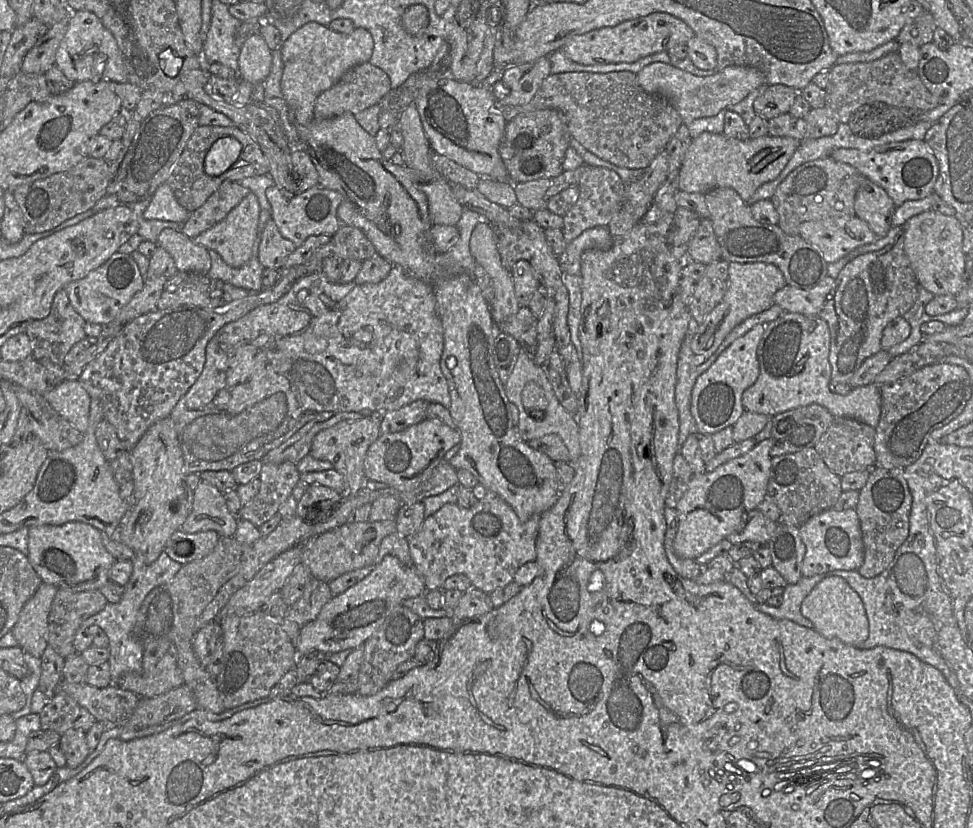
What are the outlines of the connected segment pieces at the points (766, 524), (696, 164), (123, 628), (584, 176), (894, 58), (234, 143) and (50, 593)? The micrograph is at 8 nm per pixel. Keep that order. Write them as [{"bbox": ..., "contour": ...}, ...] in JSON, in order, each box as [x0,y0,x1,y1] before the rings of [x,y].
[{"bbox":[725,509,777,546],"contour":[[[755,509],[749,514],[744,526],[730,533],[725,539],[733,545],[748,541],[766,546],[777,526],[777,522],[767,519]]]},{"bbox":[678,132,801,202],"contour":[[[703,132],[692,139],[678,174],[678,190],[705,194],[714,188],[731,188],[744,202],[764,183],[776,179],[801,141],[791,137],[763,136],[737,140],[724,134]]]},{"bbox":[80,551,182,685],"contour":[[[166,551],[160,553],[158,558],[150,564],[146,564],[143,558],[136,556],[133,560],[133,572],[129,581],[124,585],[121,600],[117,603],[108,602],[97,614],[84,620],[80,627],[89,628],[97,625],[106,633],[109,639],[109,658],[111,685],[115,685],[117,679],[125,673],[142,674],[143,646],[133,636],[133,629],[137,616],[145,597],[155,587],[172,579],[180,570],[182,564],[171,559]]]},{"bbox":[562,163,626,243],"contour":[[[584,163],[581,166],[581,176],[578,183],[579,197],[563,216],[562,233],[565,243],[572,242],[587,229],[607,226],[624,201],[625,185],[626,183],[615,171]]]},{"bbox":[825,52,939,123],"contour":[[[891,52],[870,62],[835,64],[825,88],[825,106],[837,116],[839,122],[848,123],[851,115],[861,106],[885,103],[899,108],[929,111],[939,105],[937,98],[925,87],[917,70],[909,70],[899,52]]]},{"bbox":[205,137,241,176],"contour":[[[233,137],[217,140],[205,158],[205,173],[209,176],[223,174],[238,160],[241,151],[241,143]]]},{"bbox":[11,582,57,658],"contour":[[[42,582],[22,608],[11,633],[23,652],[41,658],[48,647],[48,616],[57,587]]]}]

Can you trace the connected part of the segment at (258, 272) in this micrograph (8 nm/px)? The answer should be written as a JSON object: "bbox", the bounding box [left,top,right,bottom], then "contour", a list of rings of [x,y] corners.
{"bbox":[207,210,272,292],"contour":[[[261,210],[251,258],[242,267],[234,268],[229,266],[217,252],[208,250],[211,258],[211,269],[207,273],[207,276],[212,279],[222,280],[251,292],[261,291],[264,288],[262,284],[262,275],[265,268],[259,262],[259,245],[262,233],[269,220],[272,220],[271,213],[269,211]]]}

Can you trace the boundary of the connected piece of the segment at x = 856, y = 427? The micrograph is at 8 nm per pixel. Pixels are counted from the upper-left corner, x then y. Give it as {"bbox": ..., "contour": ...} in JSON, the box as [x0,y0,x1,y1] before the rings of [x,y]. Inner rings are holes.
{"bbox":[814,417,875,477],"contour":[[[837,417],[820,437],[814,449],[827,467],[839,477],[865,469],[872,469],[875,464],[874,451],[875,428],[854,418]]]}

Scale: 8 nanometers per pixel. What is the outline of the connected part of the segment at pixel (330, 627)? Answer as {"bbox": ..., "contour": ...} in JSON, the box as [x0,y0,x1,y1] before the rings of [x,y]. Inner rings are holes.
{"bbox":[295,555,426,655],"contour":[[[386,555],[371,573],[345,592],[333,596],[317,617],[301,628],[295,648],[303,655],[313,650],[331,654],[362,647],[396,607],[426,591],[424,578],[413,563],[407,566],[397,557]]]}

